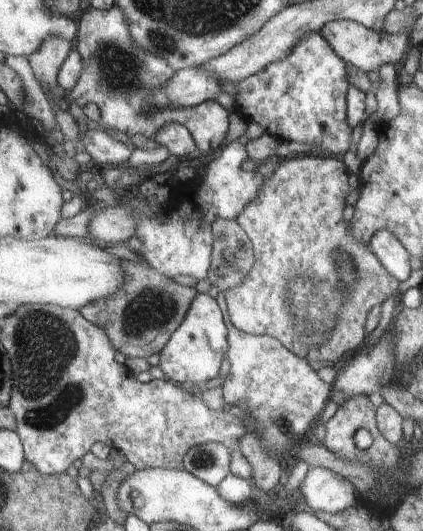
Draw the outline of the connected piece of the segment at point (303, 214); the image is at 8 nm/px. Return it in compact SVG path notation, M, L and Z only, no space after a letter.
M298 155L280 161L274 173L262 181L262 193L258 193L258 197L236 217L236 223L250 239L254 261L242 283L224 293L228 319L234 329L254 337L272 337L286 351L306 363L340 361L348 351L364 343L366 313L384 301L390 301L394 293L402 293L406 285L400 285L394 277L390 277L390 273L386 273L376 261L368 245L362 245L350 235L348 223L342 219L346 193L346 167L336 157Z

